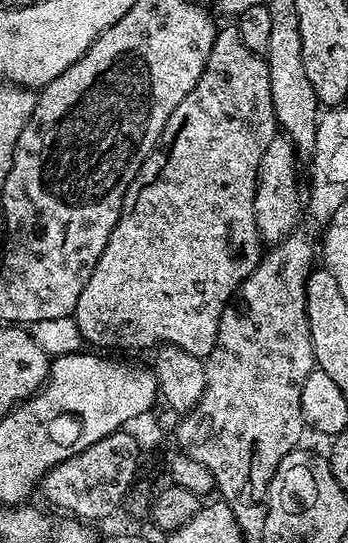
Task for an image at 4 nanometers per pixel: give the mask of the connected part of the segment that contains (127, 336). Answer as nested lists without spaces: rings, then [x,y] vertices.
[[[236,27],[219,28],[216,39],[212,43],[212,51],[208,55],[206,66],[196,87],[192,87],[192,91],[188,91],[188,95],[184,95],[180,107],[176,107],[176,111],[172,111],[164,131],[158,137],[158,144],[155,145],[153,151],[148,155],[148,159],[140,167],[140,171],[132,179],[122,200],[122,210],[118,216],[116,227],[112,227],[112,235],[108,235],[108,243],[104,247],[92,275],[88,275],[88,283],[84,283],[84,291],[80,291],[80,299],[76,299],[76,307],[72,316],[83,342],[87,346],[98,351],[114,351],[110,349],[146,349],[149,345],[158,347],[165,343],[180,347],[203,359],[209,357],[218,341],[218,328],[224,320],[225,313],[222,312],[225,311],[226,304],[236,297],[250,272],[257,267],[264,256],[264,242],[256,227],[254,196],[258,186],[260,159],[264,155],[264,151],[268,151],[268,143],[272,143],[272,139],[278,132],[279,127],[274,119],[270,76],[265,56],[248,51],[248,47],[244,47],[244,39],[240,39],[240,31]]]

